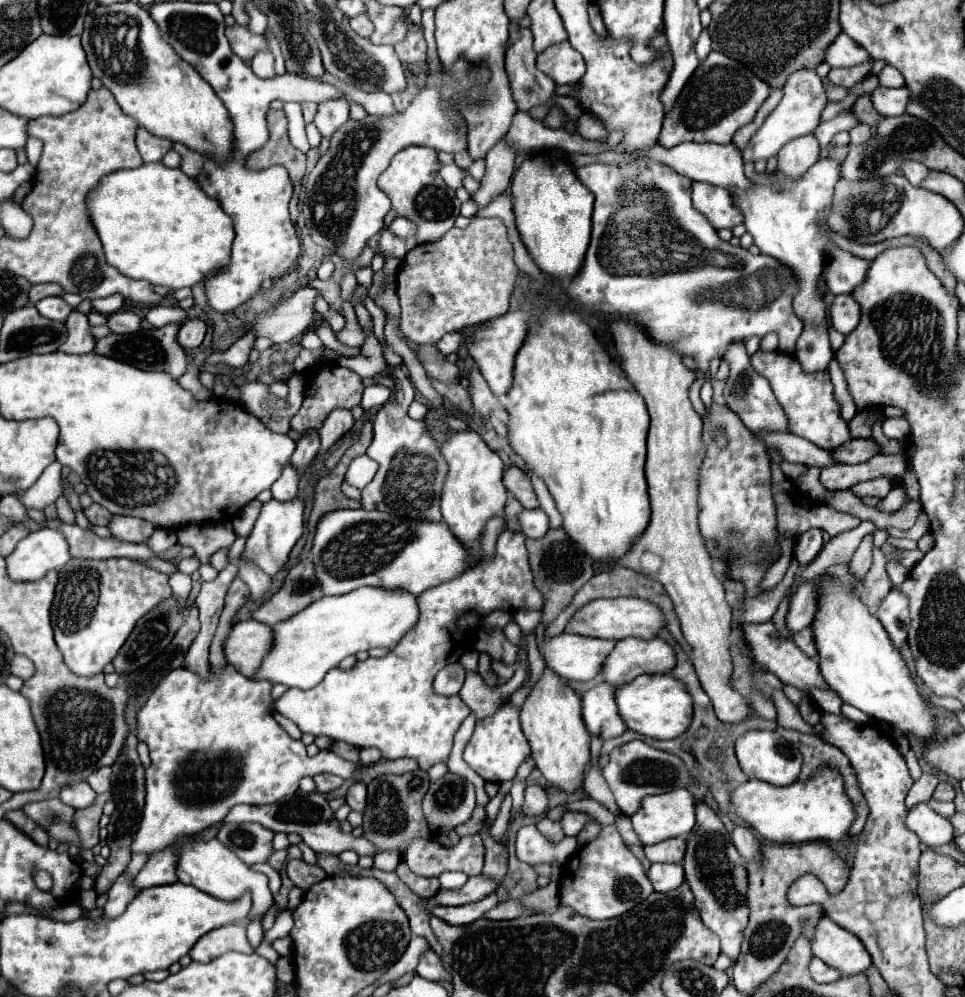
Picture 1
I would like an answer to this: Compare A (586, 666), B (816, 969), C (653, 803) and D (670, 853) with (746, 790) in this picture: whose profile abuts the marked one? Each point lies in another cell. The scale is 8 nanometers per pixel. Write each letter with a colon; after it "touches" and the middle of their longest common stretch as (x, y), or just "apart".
A: apart
B: apart
C: apart
D: apart

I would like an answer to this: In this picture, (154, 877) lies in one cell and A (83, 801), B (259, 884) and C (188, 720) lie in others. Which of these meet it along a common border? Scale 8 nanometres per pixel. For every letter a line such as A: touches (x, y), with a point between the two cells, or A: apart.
A: apart
B: touches (176, 864)
C: touches (162, 849)

